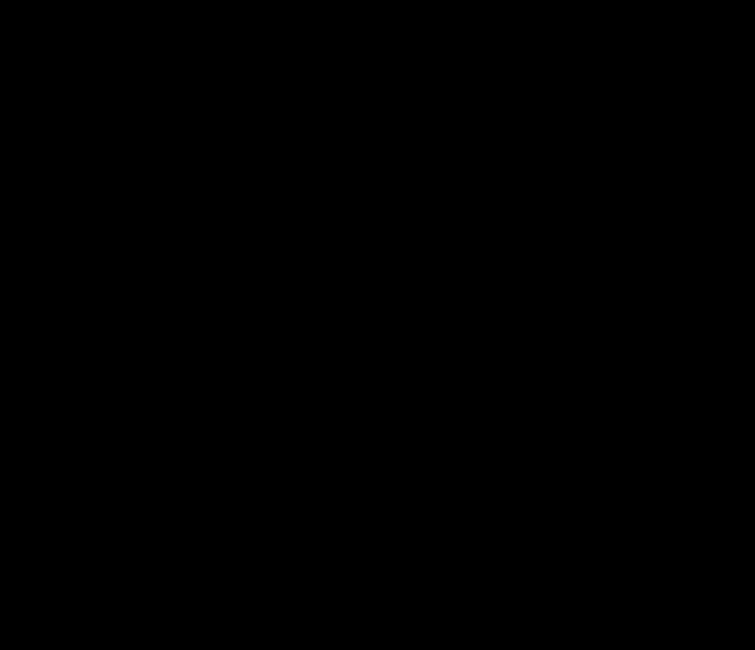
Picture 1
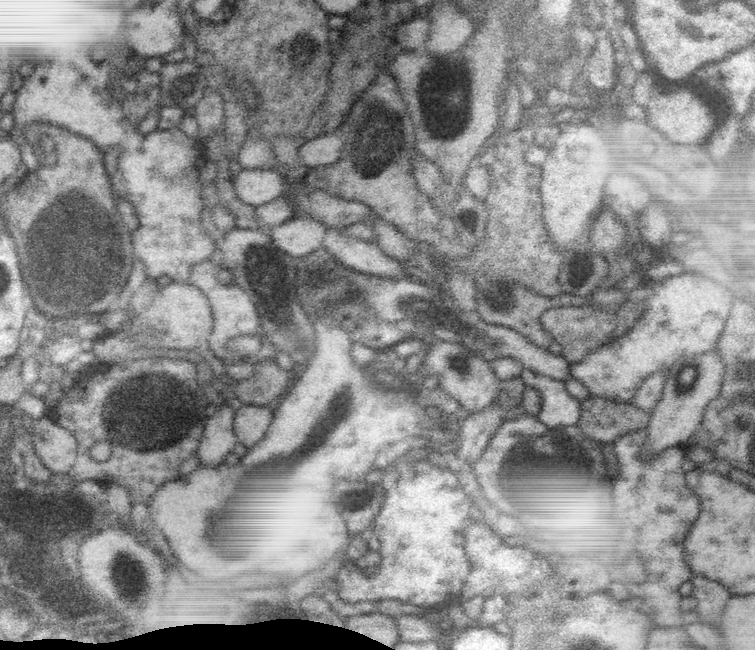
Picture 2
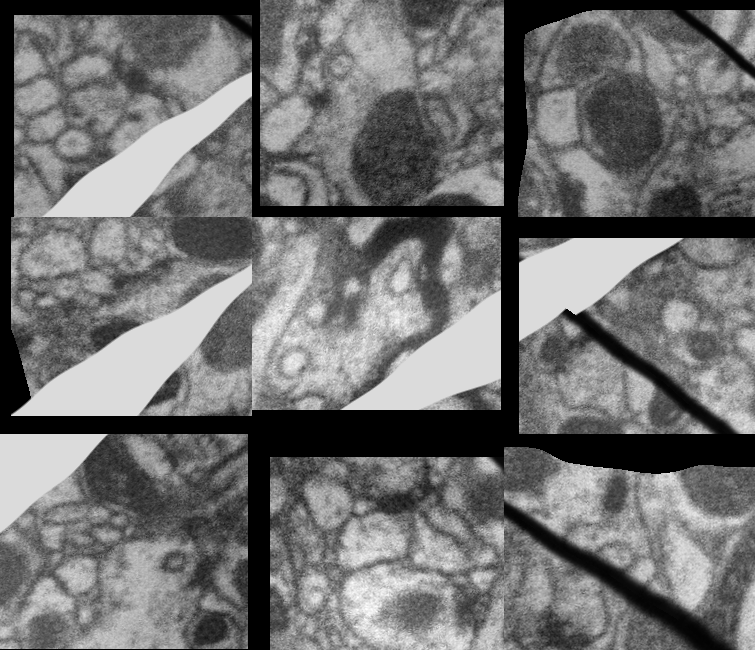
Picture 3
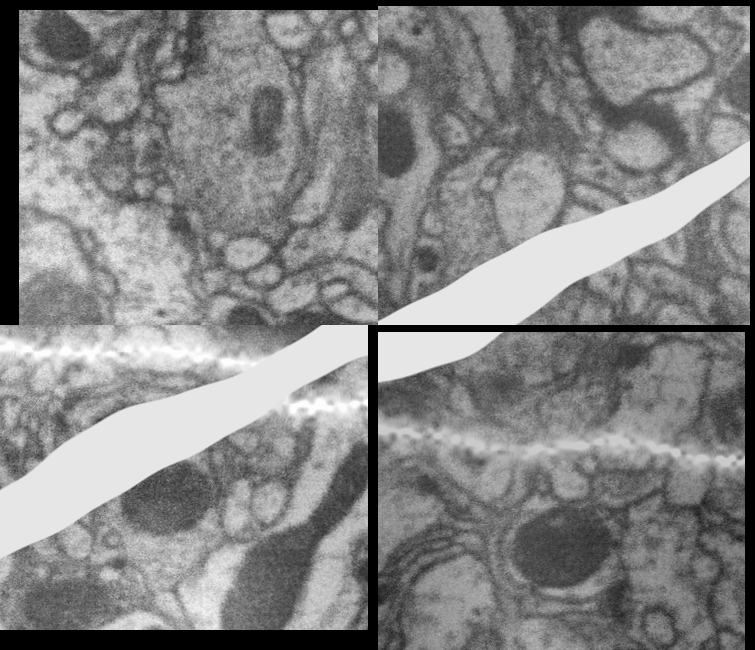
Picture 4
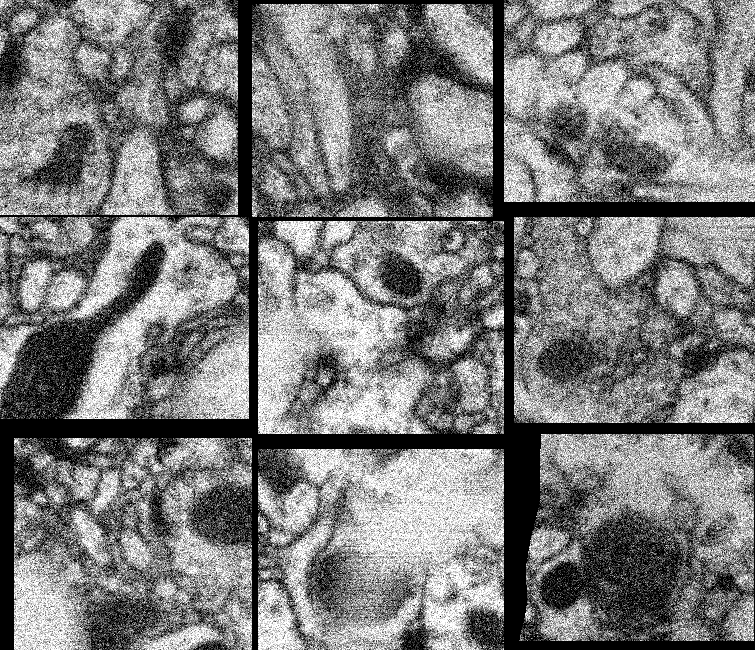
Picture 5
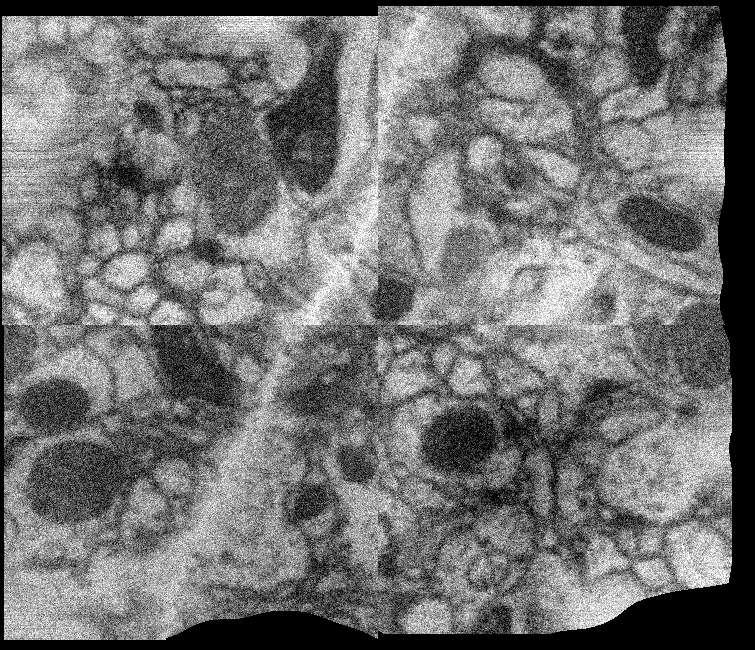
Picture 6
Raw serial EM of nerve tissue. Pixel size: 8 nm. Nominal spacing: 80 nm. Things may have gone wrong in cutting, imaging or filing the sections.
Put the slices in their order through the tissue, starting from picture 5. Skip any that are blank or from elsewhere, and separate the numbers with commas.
5, 4, 2, 6, 3

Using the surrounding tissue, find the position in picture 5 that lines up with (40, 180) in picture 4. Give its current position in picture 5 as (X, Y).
(362, 410)

